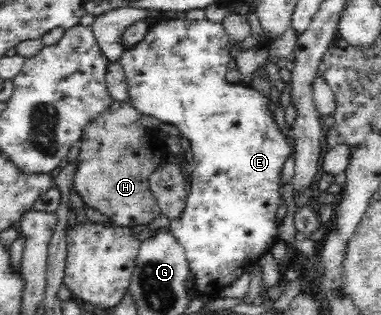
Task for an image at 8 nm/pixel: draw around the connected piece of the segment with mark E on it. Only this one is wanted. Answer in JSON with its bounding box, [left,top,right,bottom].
[118,17,293,296]

